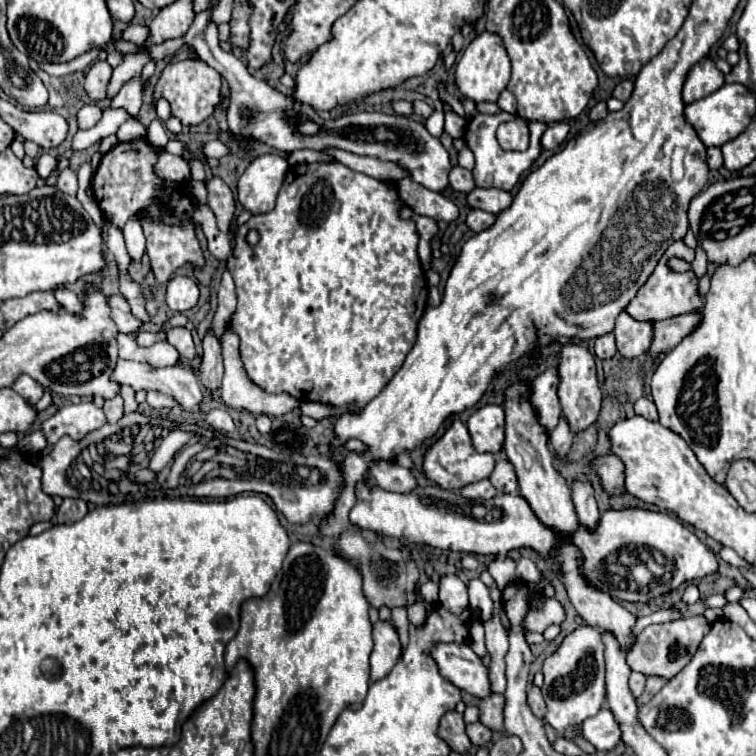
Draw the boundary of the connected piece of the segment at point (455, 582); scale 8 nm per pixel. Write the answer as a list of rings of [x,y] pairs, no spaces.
[[[446,575],[440,579],[440,603],[454,615],[468,609],[466,585],[456,575]]]

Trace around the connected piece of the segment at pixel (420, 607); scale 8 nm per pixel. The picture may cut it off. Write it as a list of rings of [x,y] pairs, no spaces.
[[[418,599],[418,601],[416,601],[414,605],[410,605],[406,611],[408,611],[408,621],[410,621],[410,625],[420,627],[420,625],[426,621],[428,607],[426,607],[426,603],[424,603],[422,599]]]

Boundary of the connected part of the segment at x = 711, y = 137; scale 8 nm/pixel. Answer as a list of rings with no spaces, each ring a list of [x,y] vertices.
[[[724,83],[708,97],[698,99],[694,103],[686,103],[684,107],[686,121],[694,127],[694,131],[698,133],[700,141],[706,147],[712,147],[712,145],[722,147],[726,141],[738,137],[738,133],[742,133],[742,129],[746,129],[746,125],[750,123],[750,113],[754,113],[754,93],[750,93],[744,85],[738,85],[738,83],[732,83],[732,85]]]

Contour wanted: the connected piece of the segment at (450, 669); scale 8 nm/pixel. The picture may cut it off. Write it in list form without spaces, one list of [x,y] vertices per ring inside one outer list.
[[[436,643],[430,649],[440,675],[454,683],[458,689],[472,693],[474,697],[490,695],[490,681],[480,657],[468,647],[468,643]]]

